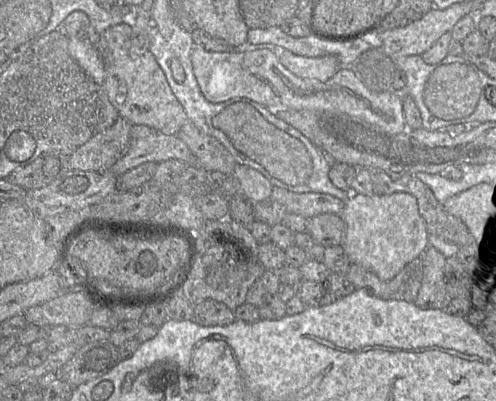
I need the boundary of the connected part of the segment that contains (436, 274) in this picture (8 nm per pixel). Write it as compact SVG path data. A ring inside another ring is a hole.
M428 246L421 259L423 262L423 279L414 303L420 308L445 310L453 299L446 284L446 258L434 247Z

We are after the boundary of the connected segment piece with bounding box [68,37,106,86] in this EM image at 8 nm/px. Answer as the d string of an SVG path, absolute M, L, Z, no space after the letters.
M68 37L68 49L72 58L97 85L103 86L106 71L96 46L77 37Z

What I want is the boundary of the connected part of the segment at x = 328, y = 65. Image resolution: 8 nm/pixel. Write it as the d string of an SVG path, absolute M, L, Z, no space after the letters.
M284 50L278 53L280 63L292 74L302 79L326 82L340 69L339 60L332 55L305 57Z

